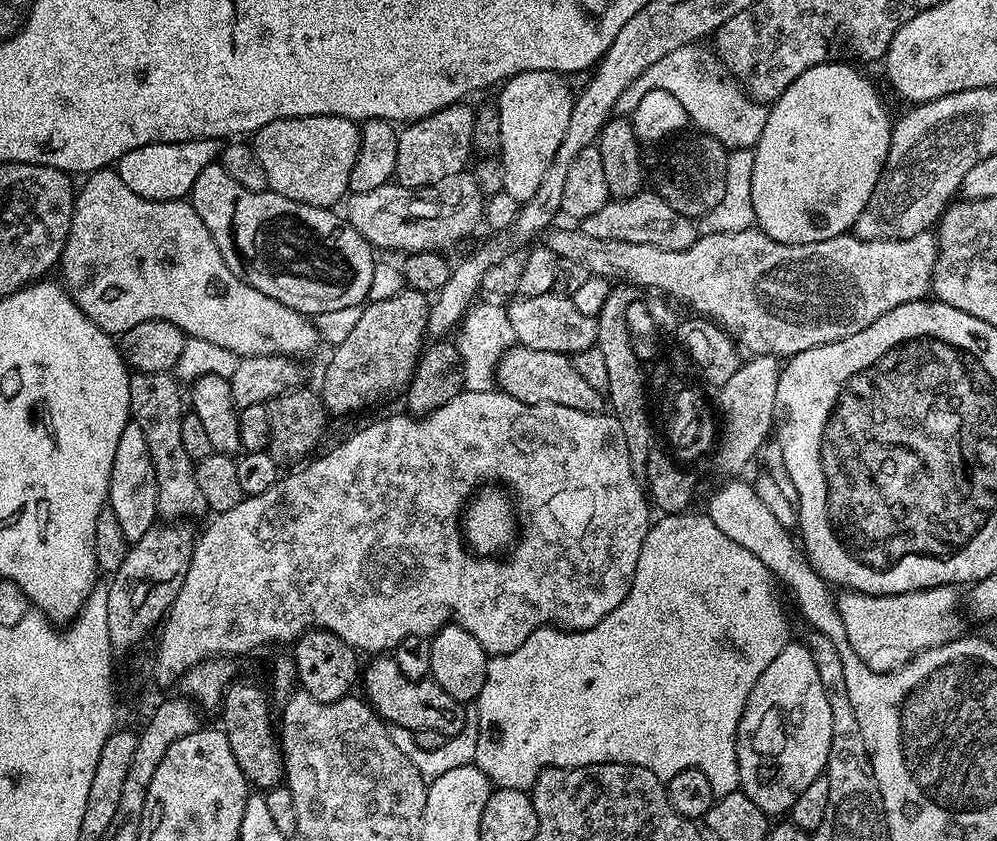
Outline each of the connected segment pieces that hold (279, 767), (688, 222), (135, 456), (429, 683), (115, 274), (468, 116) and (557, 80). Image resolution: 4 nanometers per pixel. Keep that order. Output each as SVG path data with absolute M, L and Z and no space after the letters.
M244 680L229 684L220 702L218 715L219 727L226 734L226 742L230 742L230 750L234 750L242 774L248 779L249 785L256 790L278 788L285 783L284 750L280 747L277 733L274 731L274 716L268 705L269 693L256 684Z
M645 190L625 200L609 199L595 214L590 214L582 221L582 230L590 238L606 238L618 242L638 242L653 244L666 250L689 248L696 241L698 224L693 217L678 214L659 192Z
M129 422L126 430L122 430L122 438L118 438L106 504L111 508L114 518L118 518L118 526L122 526L122 534L128 539L129 545L136 544L138 538L142 538L142 534L146 534L146 530L157 523L158 486L154 478L154 462L146 447L146 434L142 434L142 426Z
M380 654L368 664L368 669L363 669L362 684L364 680L364 692L369 704L389 725L406 727L411 730L442 730L447 738L458 734L464 724L464 707L461 701L450 698L442 686L438 686L435 680L425 678L423 680L411 680L398 670L395 659L388 654Z
M99 168L97 172L87 173L85 180L88 181L81 188L79 185L76 192L76 207L72 210L72 225L68 231L66 246L64 253L60 256L58 268L59 271L64 271L62 284L67 288L72 301L80 307L82 314L86 314L86 318L90 318L90 322L97 324L102 331L109 334L119 334L130 330L130 326L138 326L138 322L165 320L166 322L174 322L174 326L181 328L185 336L194 340L214 342L214 346L222 346L233 352L238 358L246 356L301 358L300 356L314 351L316 344L321 343L320 335L316 333L316 325L309 317L303 316L301 312L290 310L290 306L282 306L282 302L278 302L274 298L266 298L266 294L262 294L262 290L254 290L254 286L242 282L242 278L233 274L230 266L226 266L226 258L222 258L218 246L214 246L214 238L210 238L210 230L206 230L206 222L202 222L202 218L198 218L198 210L194 210L194 206L187 199L151 200L145 196L134 194L134 190L130 190L130 186L126 186L119 171L112 168Z
M468 102L446 104L442 110L421 120L405 123L398 132L398 162L395 183L409 190L429 188L450 174L458 174L469 167L468 155L473 155L472 135L474 134L473 105Z
M530 70L519 72L505 80L499 89L500 100L500 151L498 156L504 164L504 192L521 202L534 198L558 146L562 146L562 134L570 123L570 110L574 92L564 85L565 77L558 72Z

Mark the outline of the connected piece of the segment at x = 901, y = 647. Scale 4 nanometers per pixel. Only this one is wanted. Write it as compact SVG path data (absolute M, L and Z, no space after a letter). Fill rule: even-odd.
M943 584L937 588L923 588L917 592L906 594L890 594L889 596L875 596L865 592L841 591L835 597L836 608L846 626L846 644L850 646L851 655L856 656L875 672L894 672L901 668L908 660L913 660L920 652L934 646L942 646L946 642L961 635L960 616L956 607L961 607L962 596L951 584Z

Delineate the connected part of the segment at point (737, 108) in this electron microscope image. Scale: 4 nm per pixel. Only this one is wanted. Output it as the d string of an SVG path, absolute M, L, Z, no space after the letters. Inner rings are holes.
M699 43L678 46L666 58L654 62L639 76L618 98L615 111L620 114L631 114L636 111L638 102L650 94L650 90L666 90L682 102L682 110L693 125L700 127L701 133L712 136L725 148L751 148L762 138L766 126L768 108L760 101L752 99L745 89L741 88L719 63L708 64L708 56L700 49Z

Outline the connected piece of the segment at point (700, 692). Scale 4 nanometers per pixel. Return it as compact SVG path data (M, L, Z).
M664 514L660 521L649 527L638 554L638 566L634 570L634 582L622 602L602 622L581 632L569 632L555 626L539 628L511 654L493 656L486 670L486 682L474 701L478 714L478 740L476 767L486 774L496 788L509 788L528 792L536 785L543 768L577 768L591 764L637 764L650 770L660 780L667 782L682 770L697 768L710 778L713 797L719 798L740 788L740 771L736 753L736 731L744 713L746 698L754 690L754 682L762 678L762 670L782 654L784 637L784 612L776 601L772 589L774 577L769 570L745 547L728 538L714 526L707 514Z

